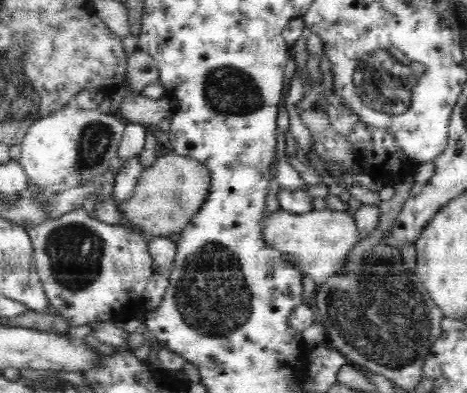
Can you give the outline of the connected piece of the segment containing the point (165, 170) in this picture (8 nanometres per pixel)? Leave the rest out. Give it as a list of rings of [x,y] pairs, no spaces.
[[[170,152],[156,158],[154,166],[147,168],[146,172],[139,176],[132,198],[120,202],[124,203],[122,214],[130,222],[134,222],[136,226],[144,228],[154,236],[180,233],[208,198],[210,182],[212,177],[209,176],[206,165],[196,159]]]

